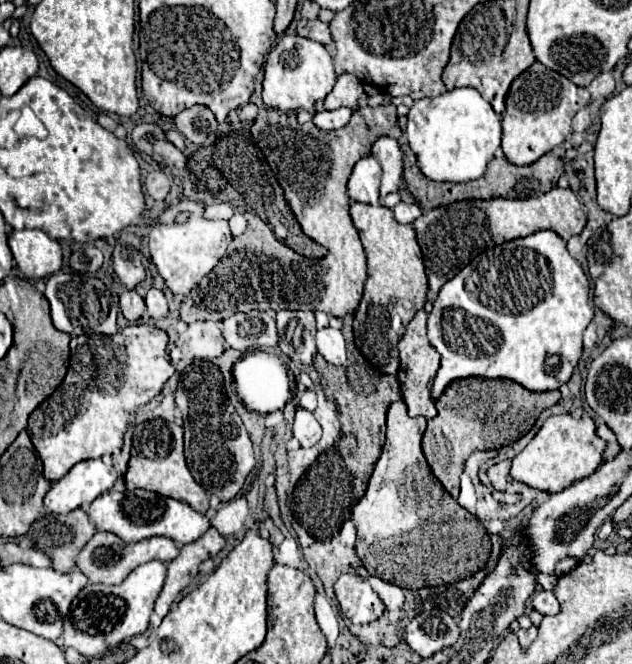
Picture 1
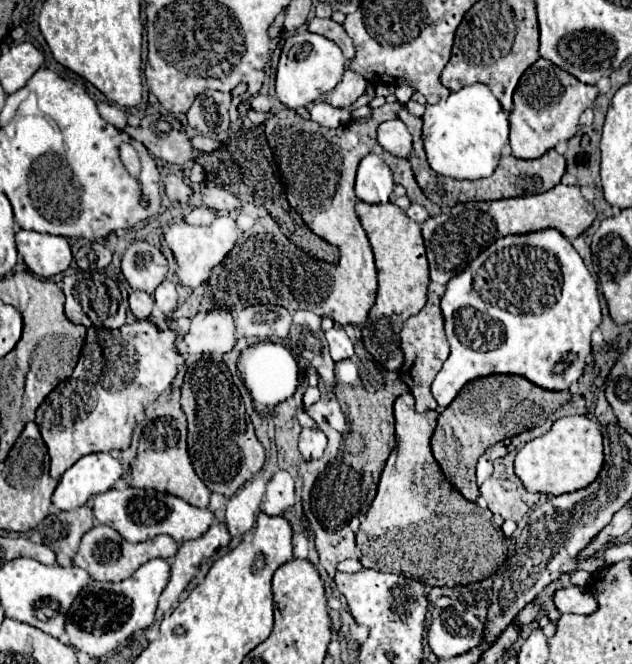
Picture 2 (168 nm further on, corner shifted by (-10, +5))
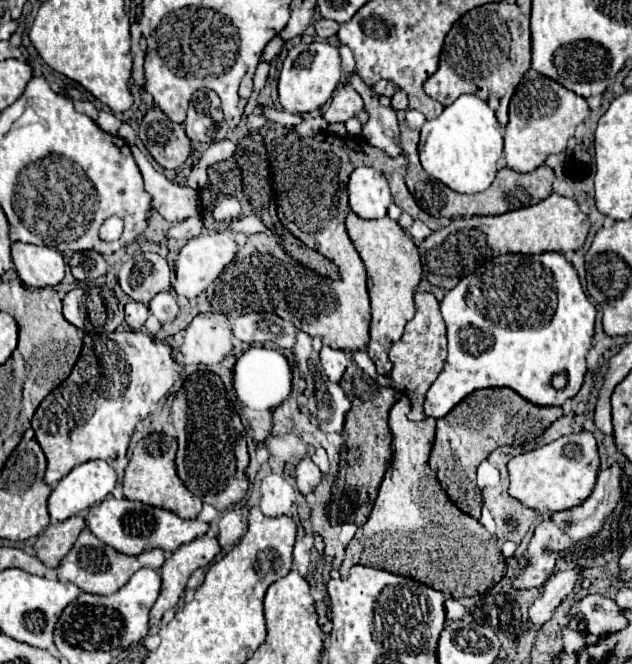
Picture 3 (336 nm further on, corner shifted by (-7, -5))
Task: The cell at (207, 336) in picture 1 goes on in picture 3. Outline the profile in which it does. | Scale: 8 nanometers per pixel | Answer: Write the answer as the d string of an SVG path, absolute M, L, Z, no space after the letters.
M199 314L185 330L179 364L219 364L233 348L233 332L225 314Z

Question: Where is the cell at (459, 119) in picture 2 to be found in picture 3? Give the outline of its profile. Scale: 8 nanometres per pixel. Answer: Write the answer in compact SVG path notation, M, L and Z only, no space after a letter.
M461 94L441 116L427 120L421 128L419 158L423 170L455 192L475 194L491 186L497 174L497 160L503 154L503 128L489 104L475 94Z

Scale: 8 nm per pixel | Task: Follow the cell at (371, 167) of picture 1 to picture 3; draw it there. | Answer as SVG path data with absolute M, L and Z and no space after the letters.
M355 168L349 178L349 206L361 218L383 218L391 204L391 192L385 176L371 168Z

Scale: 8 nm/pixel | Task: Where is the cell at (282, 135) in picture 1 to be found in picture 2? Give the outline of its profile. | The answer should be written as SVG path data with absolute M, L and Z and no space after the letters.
M400 102L384 104L372 110L372 116L368 120L354 122L346 128L340 126L336 130L328 130L312 120L304 122L304 118L296 110L288 108L280 110L266 122L266 140L274 152L274 160L278 162L282 174L280 178L290 206L302 216L302 220L314 234L340 248L340 262L328 264L310 258L288 240L280 242L274 236L272 226L264 226L264 222L270 220L270 216L266 214L256 220L252 230L240 236L224 262L212 270L210 290L216 308L238 312L254 304L278 304L288 310L310 310L318 316L328 316L338 326L362 326L366 322L368 312L376 300L376 266L366 232L354 212L354 176L360 160L368 152L384 156L384 160L394 170L398 184L406 188L406 196L412 202L422 204L430 212L430 216L440 214L440 208L430 202L416 184L408 160L388 154L376 140L378 124L396 118L400 108Z

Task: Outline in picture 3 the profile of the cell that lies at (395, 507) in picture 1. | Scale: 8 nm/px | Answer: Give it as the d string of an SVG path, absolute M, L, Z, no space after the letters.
M401 396L399 402L389 412L389 428L393 434L393 462L385 472L385 478L379 488L379 496L375 500L369 520L357 530L353 540L347 544L345 560L339 570L341 578L345 578L353 566L361 564L361 566L373 566L377 570L389 570L391 574L401 574L405 578L413 578L421 584L433 586L435 590L451 598L483 594L505 576L505 556L501 554L497 538L491 532L487 532L487 528L479 520L461 512L449 500L435 472L429 468L427 462L429 462L433 438L435 438L435 418L411 422L407 418L409 410L411 410L409 398Z

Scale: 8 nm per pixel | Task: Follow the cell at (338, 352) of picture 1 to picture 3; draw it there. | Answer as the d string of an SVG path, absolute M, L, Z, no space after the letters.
M331 346L321 348L321 366L327 372L329 380L339 382L347 364L349 364L349 358L343 350L337 350L337 348L331 348Z

